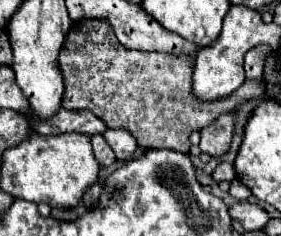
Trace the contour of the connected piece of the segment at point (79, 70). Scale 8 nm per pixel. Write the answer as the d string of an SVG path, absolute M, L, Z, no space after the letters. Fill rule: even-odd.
M106 20L76 22L60 50L58 68L64 78L62 106L68 110L92 110L108 128L128 130L140 148L170 148L188 152L190 132L212 124L222 112L238 104L262 98L264 86L258 80L246 80L230 98L204 104L190 96L192 60L162 52L140 52L124 48Z

